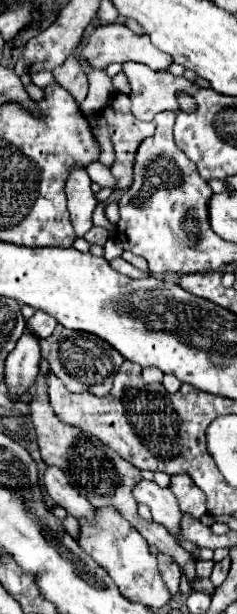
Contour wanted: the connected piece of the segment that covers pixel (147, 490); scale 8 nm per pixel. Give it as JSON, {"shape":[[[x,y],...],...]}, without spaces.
{"shape":[[[140,481],[134,487],[134,497],[138,503],[148,505],[152,511],[152,519],[162,527],[166,527],[168,533],[174,535],[176,541],[180,543],[178,531],[180,531],[182,511],[178,509],[178,501],[174,493],[170,493],[170,489],[158,487],[154,481]]]}

